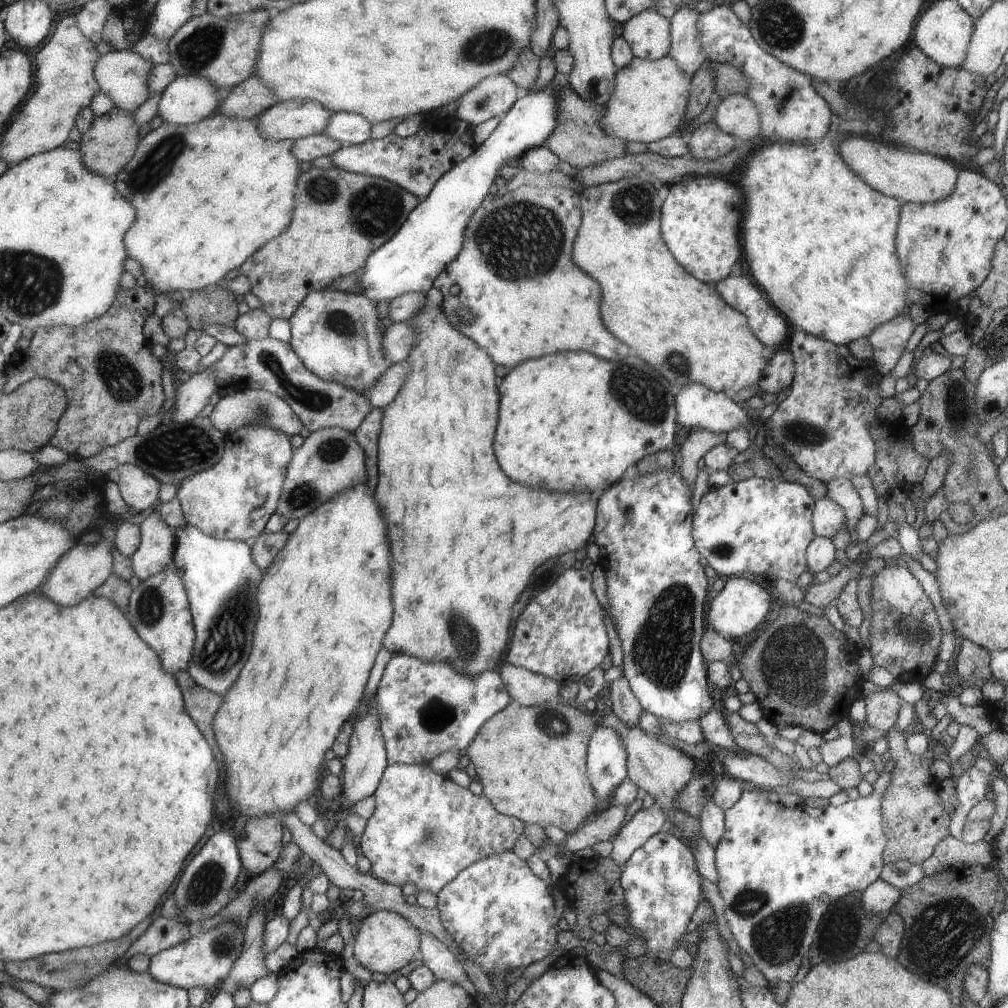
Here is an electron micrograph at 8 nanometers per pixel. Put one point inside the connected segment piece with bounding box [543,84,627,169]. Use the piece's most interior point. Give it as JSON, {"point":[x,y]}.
{"point":[578,140]}

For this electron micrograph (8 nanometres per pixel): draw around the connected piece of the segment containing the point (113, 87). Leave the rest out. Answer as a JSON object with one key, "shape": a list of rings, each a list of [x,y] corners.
{"shape":[[[117,50],[103,55],[96,66],[96,76],[119,108],[134,114],[148,100],[148,80],[152,64],[134,50]]]}

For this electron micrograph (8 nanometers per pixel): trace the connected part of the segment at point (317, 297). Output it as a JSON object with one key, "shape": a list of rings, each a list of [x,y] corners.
{"shape":[[[330,287],[312,292],[289,322],[289,344],[306,368],[324,381],[342,382],[348,388],[362,393],[393,366],[382,352],[384,332],[380,328],[376,302],[370,302],[370,298],[362,293],[348,294]]]}

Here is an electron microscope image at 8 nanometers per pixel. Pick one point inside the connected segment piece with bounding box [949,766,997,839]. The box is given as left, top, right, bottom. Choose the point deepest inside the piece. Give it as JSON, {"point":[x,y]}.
{"point":[973,786]}

